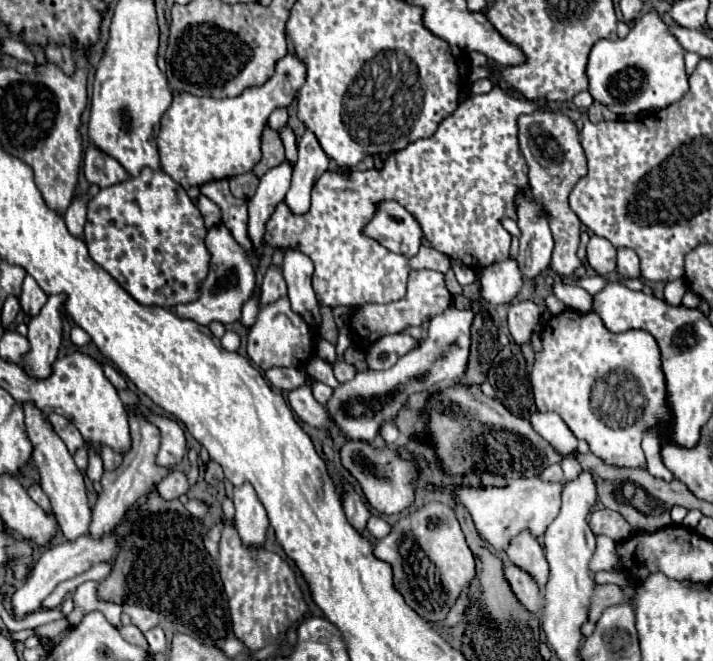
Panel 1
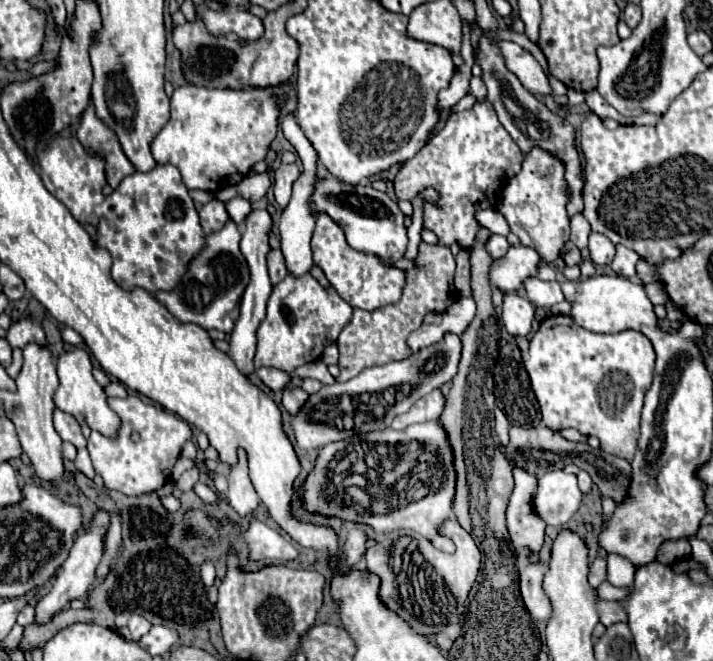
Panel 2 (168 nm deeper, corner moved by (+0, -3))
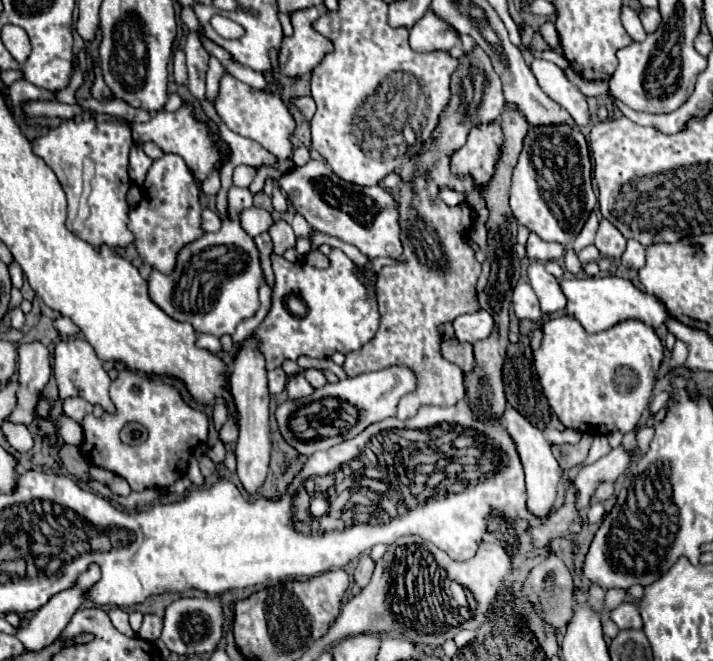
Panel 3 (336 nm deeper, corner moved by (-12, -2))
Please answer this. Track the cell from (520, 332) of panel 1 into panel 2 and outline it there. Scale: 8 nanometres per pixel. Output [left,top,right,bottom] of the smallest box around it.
[502,293,534,335]

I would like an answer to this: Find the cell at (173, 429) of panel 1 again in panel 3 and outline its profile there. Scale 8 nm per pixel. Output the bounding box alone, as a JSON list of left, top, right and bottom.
[80,370,208,492]

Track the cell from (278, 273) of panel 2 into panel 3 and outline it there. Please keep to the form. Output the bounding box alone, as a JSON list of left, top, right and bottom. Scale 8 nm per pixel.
[270,220,296,254]

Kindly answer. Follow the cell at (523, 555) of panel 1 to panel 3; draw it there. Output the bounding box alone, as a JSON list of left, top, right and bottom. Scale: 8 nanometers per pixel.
[504,406,562,518]

